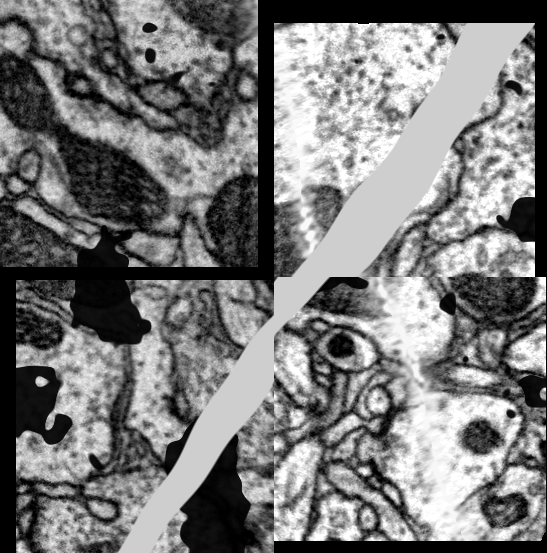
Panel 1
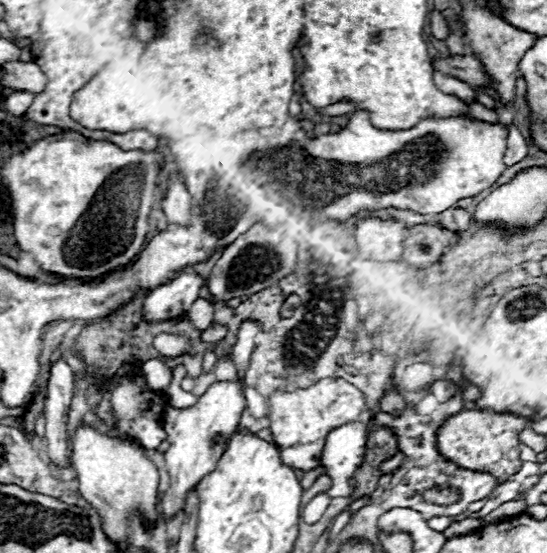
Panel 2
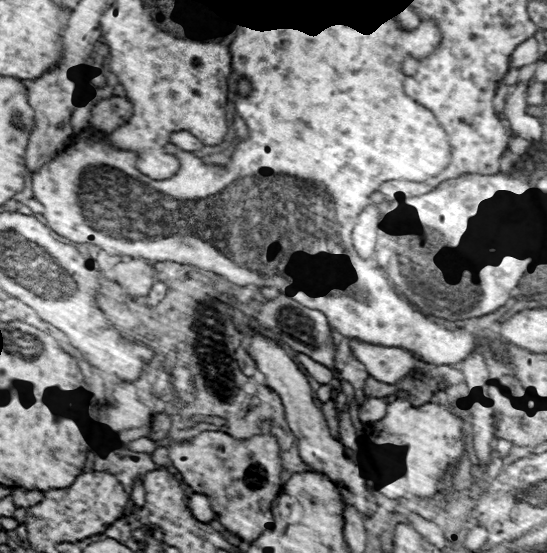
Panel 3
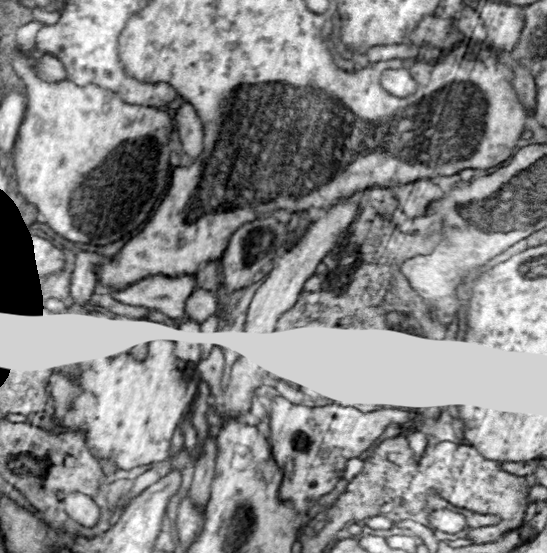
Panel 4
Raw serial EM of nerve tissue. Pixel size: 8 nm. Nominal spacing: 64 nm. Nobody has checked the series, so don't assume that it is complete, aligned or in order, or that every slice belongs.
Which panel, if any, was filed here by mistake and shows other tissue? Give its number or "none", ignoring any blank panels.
none

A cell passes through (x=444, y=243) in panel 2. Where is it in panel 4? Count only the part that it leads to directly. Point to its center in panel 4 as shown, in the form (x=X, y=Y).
(x=413, y=197)

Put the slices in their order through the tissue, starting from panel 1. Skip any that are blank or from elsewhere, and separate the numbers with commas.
1, 4, 3, 2

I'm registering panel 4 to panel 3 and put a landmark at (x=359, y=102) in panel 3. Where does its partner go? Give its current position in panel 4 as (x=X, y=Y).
(x=203, y=9)

